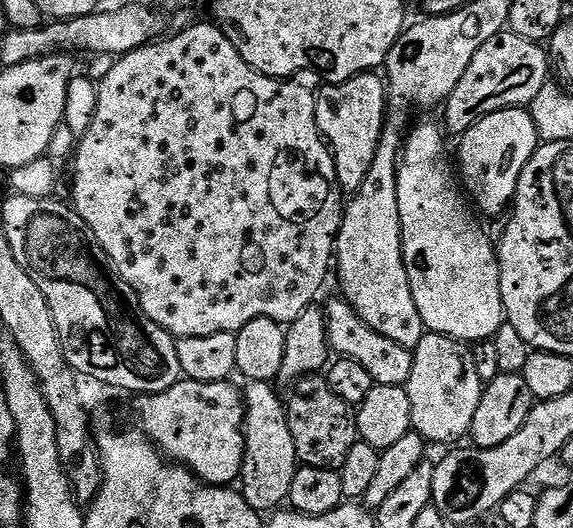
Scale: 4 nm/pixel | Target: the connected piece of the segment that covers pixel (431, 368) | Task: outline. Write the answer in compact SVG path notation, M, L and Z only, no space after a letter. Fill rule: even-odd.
M428 332L421 343L414 349L413 375L407 380L406 391L411 408L411 428L422 435L424 441L451 441L454 437L466 438L471 432L473 415L477 415L477 403L481 403L481 395L485 382L479 377L474 363L472 350L464 342L454 341L451 337L442 337L440 333Z

